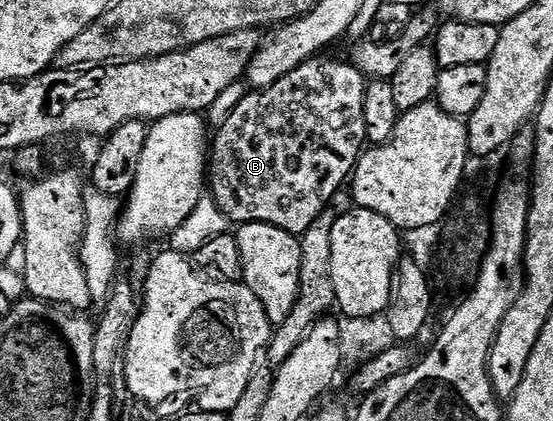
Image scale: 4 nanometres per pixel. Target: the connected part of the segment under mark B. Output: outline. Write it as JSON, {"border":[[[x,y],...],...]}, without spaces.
{"border":[[[314,57],[312,59],[307,60],[305,63],[301,63],[292,71],[291,73],[287,73],[284,77],[282,77],[279,81],[275,81],[269,87],[264,89],[254,90],[252,93],[246,93],[243,97],[243,101],[239,101],[239,105],[235,105],[235,109],[226,119],[224,119],[221,124],[216,128],[215,134],[211,139],[211,150],[207,155],[207,187],[211,192],[211,197],[216,203],[219,205],[219,209],[224,215],[229,219],[230,224],[240,225],[243,223],[266,223],[267,225],[275,225],[279,229],[283,229],[287,233],[291,233],[292,235],[300,237],[301,234],[307,229],[311,229],[311,221],[315,221],[315,217],[319,217],[321,214],[327,210],[330,206],[329,203],[333,198],[337,195],[337,190],[340,189],[341,186],[346,186],[347,180],[352,176],[354,167],[357,166],[357,161],[361,157],[361,152],[366,150],[367,140],[365,138],[365,118],[363,117],[363,97],[365,96],[365,84],[367,82],[366,76],[362,75],[360,69],[357,68],[357,64],[352,61],[346,61],[344,63],[341,59],[321,59],[325,57]]]}

